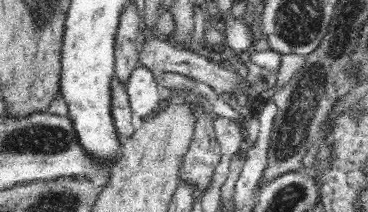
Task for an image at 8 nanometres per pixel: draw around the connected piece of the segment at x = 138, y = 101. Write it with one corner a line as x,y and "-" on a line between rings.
140,63
131,72
125,87
132,114
142,119
153,112
153,108
157,106
164,93
160,84
156,81
155,72

